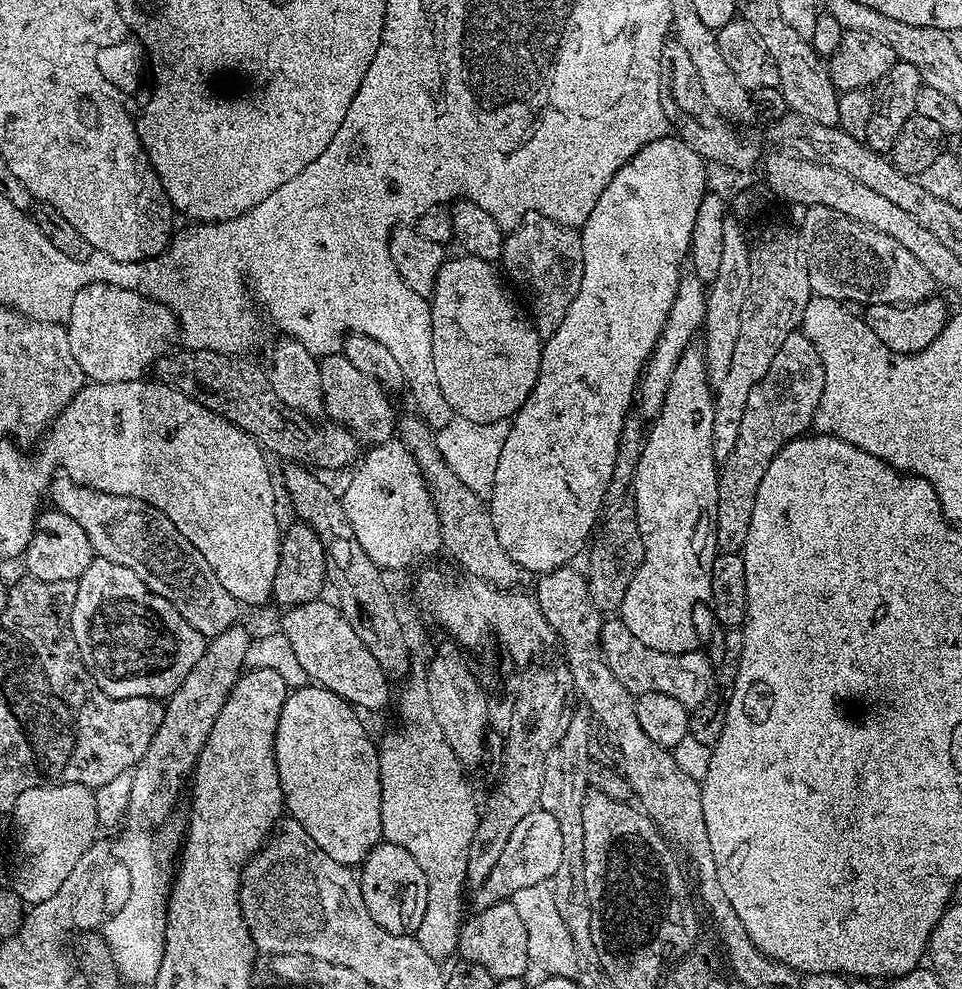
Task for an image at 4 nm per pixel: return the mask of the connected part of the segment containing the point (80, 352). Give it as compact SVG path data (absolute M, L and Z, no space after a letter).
M109 284L82 286L82 290L74 294L66 327L70 338L70 351L74 353L78 366L82 366L89 381L98 384L145 379L158 357L173 347L172 339L175 341L178 336L178 321L165 304L159 304L157 300L151 300L140 292L122 290Z

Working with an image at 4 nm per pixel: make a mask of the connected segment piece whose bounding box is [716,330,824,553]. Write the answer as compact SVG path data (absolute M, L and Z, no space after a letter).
M802 330L791 332L786 342L782 342L778 354L774 354L770 370L762 374L762 382L758 382L750 390L738 431L738 442L734 442L734 450L730 450L730 454L718 468L716 546L720 552L743 553L746 534L750 530L750 514L754 514L754 498L758 498L758 486L762 486L762 474L766 474L766 466L770 466L782 446L786 446L791 440L797 440L813 427L812 419L818 410L824 389L824 367L820 354L817 341L806 338Z

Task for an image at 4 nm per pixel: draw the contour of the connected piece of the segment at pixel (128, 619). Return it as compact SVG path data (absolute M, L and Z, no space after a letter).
M93 558L76 581L72 629L86 670L114 698L167 698L202 658L206 638L126 566Z

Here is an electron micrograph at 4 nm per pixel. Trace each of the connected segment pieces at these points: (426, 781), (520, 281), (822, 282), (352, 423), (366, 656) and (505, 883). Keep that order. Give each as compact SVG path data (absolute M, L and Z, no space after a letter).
M413 663L406 679L404 689L400 692L400 728L388 732L378 744L380 753L380 785L382 786L382 830L381 837L394 846L402 846L402 850L410 850L414 854L414 862L422 866L422 874L426 874L428 901L426 914L422 914L422 926L415 932L416 941L437 962L444 962L447 956L455 957L460 946L460 926L466 908L466 885L468 875L468 851L474 838L474 830L480 821L480 812L476 800L472 797L472 788L468 785L466 769L444 741L442 726L438 726L438 718L434 718L434 706L430 706L430 690L428 689L428 669L423 663Z
M528 212L519 226L504 237L502 268L514 288L516 283L515 291L522 297L541 341L549 340L566 318L566 310L570 310L570 302L578 298L582 286L584 255L580 232L537 212Z
M815 204L803 214L802 247L815 295L834 298L852 306L911 306L929 299L937 291L934 278L930 278L922 262L918 262L906 246L898 246L890 234L882 234L877 228L854 222L854 218L846 218L846 214L838 214L838 210L830 210L826 206Z
M333 354L320 360L324 412L329 421L336 421L368 446L385 444L398 432L398 415L389 393L370 374L362 374L343 354Z
M321 598L289 608L283 613L279 627L284 636L290 638L290 646L294 646L294 654L311 683L338 694L360 710L386 707L390 687L388 676L378 658L362 646L362 638L354 634L354 626L350 626L343 611L333 601L332 604L327 598Z
M535 811L526 814L518 826L510 833L510 839L506 841L506 850L502 850L502 858L498 858L498 866L490 870L490 878L482 882L482 886L475 889L470 896L470 904L476 912L484 912L495 904L502 904L511 901L518 890L526 890L526 886L538 886L539 884L551 881L553 874L558 870L562 859L562 830L558 830L558 818L554 812Z

